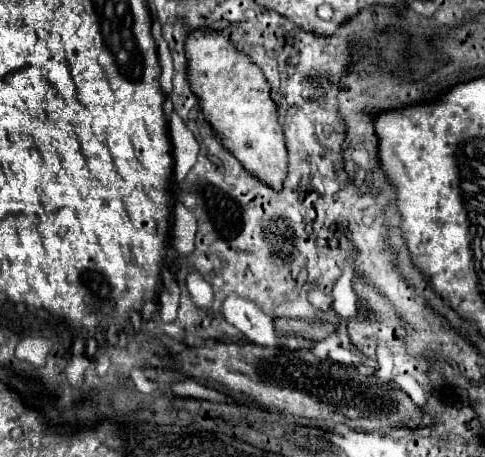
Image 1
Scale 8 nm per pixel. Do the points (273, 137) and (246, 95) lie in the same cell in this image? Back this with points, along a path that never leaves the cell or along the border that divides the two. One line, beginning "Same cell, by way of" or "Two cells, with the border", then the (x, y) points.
Same cell, by way of (258, 134), (256, 102)

